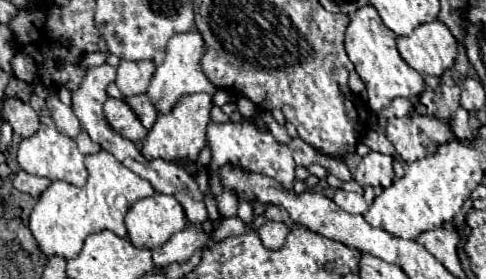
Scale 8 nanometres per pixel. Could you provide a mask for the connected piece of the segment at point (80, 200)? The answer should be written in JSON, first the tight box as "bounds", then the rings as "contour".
{"bounds":[29,151,155,259],"contour":[[[99,151],[95,155],[87,155],[87,183],[85,187],[73,187],[63,181],[51,183],[39,197],[31,219],[29,229],[41,249],[43,255],[53,257],[59,255],[63,259],[73,259],[79,255],[83,241],[91,233],[113,231],[119,237],[125,237],[125,215],[129,207],[145,197],[151,197],[155,191],[149,181],[135,175],[123,163],[119,163],[109,151]]]}

